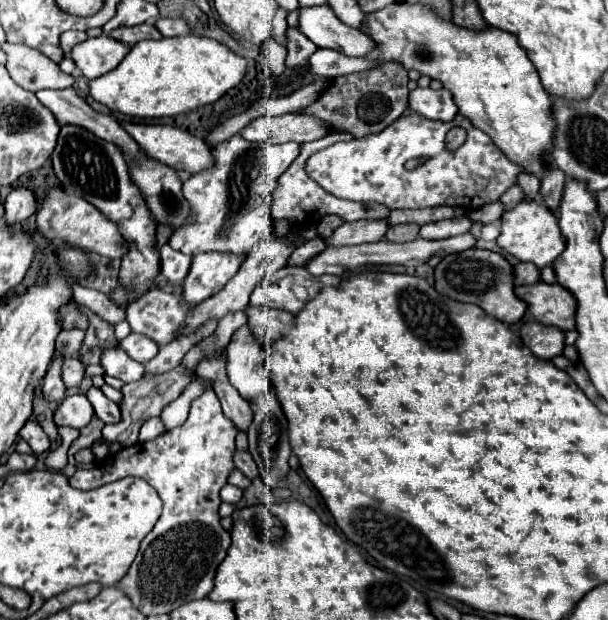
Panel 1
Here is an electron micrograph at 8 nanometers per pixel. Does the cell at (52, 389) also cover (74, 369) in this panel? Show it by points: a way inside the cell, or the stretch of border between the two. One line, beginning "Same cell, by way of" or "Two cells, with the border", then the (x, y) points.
Two cells, with the border (63, 359), (63, 364), (61, 367), (61, 377), (62, 382), (64, 382), (67, 388)

